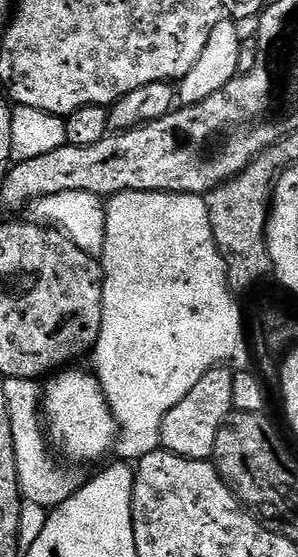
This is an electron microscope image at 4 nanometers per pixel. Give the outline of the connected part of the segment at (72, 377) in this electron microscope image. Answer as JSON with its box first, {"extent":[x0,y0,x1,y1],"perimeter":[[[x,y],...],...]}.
{"extent":[41,368,119,462],"perimeter":[[[75,368],[56,373],[43,390],[41,414],[45,419],[45,430],[54,449],[69,461],[95,462],[116,449],[119,426],[94,373],[71,369]]]}

